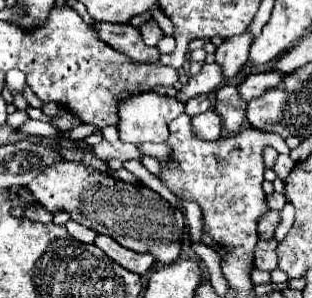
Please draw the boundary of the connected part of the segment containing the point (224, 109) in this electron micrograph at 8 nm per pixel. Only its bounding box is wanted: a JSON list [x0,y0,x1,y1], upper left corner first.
[214,84,246,134]

